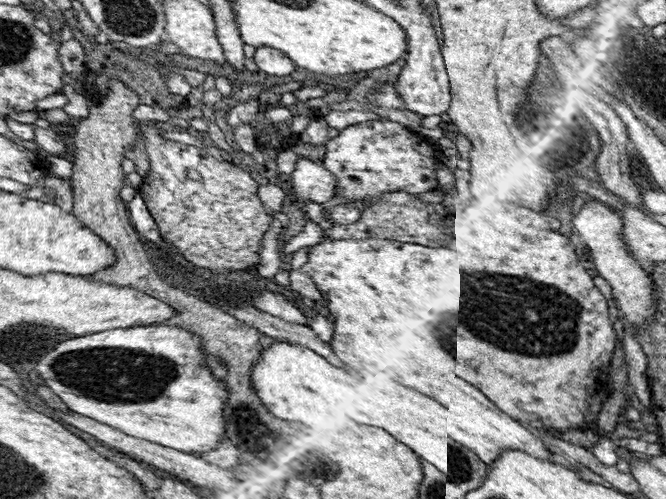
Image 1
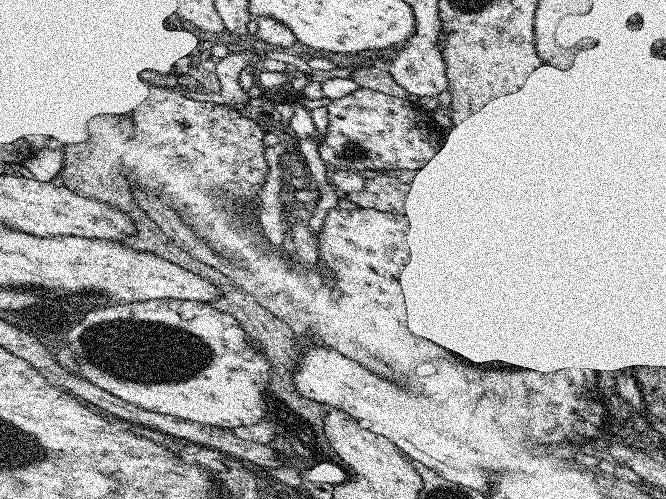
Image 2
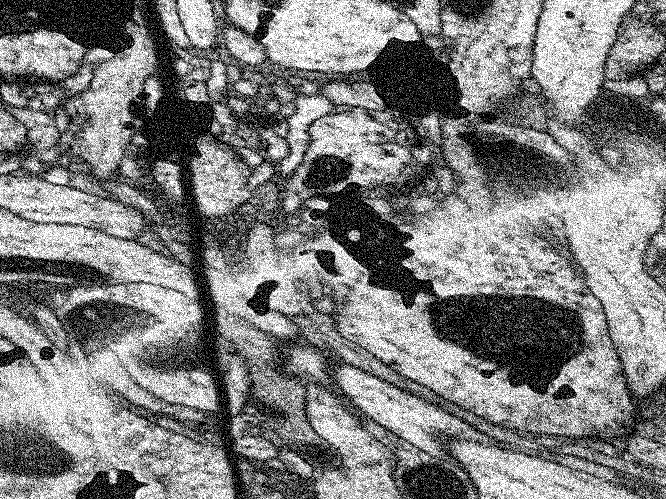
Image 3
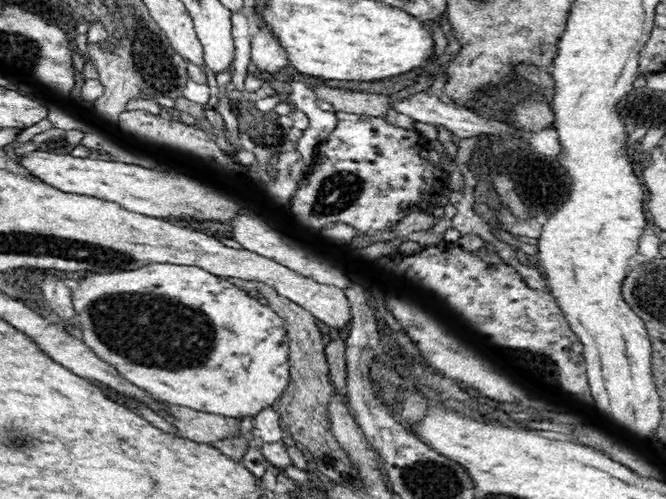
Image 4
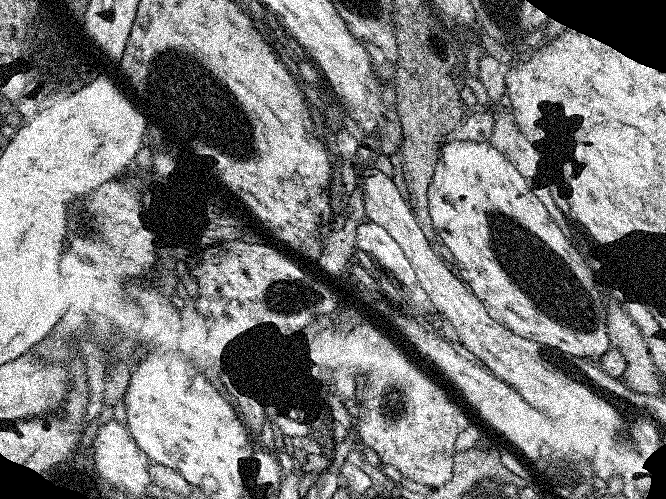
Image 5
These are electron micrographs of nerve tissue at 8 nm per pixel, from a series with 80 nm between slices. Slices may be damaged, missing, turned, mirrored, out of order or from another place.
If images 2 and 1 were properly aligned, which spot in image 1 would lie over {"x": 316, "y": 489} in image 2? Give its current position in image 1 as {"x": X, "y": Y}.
{"x": 300, "y": 495}

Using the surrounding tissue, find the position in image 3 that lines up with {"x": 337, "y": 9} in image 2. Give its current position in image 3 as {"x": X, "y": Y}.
{"x": 315, "y": 29}

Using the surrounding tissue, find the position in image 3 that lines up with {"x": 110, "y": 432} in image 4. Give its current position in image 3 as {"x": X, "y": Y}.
{"x": 126, "y": 443}

